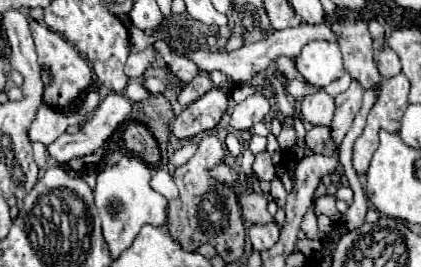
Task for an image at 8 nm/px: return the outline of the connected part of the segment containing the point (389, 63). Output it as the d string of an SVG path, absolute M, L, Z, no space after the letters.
M385 46L377 52L377 68L379 68L379 74L383 78L391 78L395 74L402 73L399 56L389 46Z

